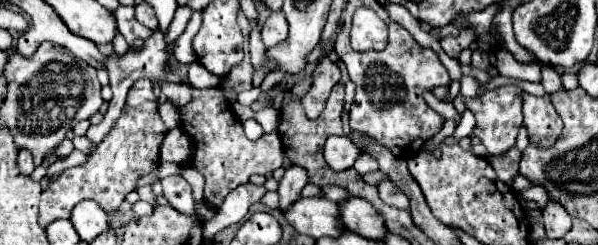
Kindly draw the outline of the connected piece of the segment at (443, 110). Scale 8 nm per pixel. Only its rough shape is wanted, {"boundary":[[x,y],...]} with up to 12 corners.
{"boundary":[[424,92],[427,104],[442,116],[453,120],[460,115],[452,102],[437,100],[432,92]]}

